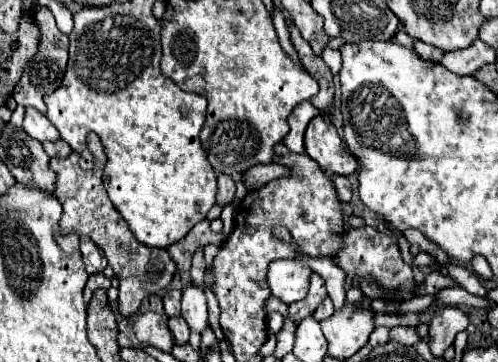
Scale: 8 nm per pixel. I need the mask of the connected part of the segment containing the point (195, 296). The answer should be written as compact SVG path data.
M191 284L183 290L181 316L187 320L189 328L195 332L203 332L207 328L207 302L205 302L203 288Z

